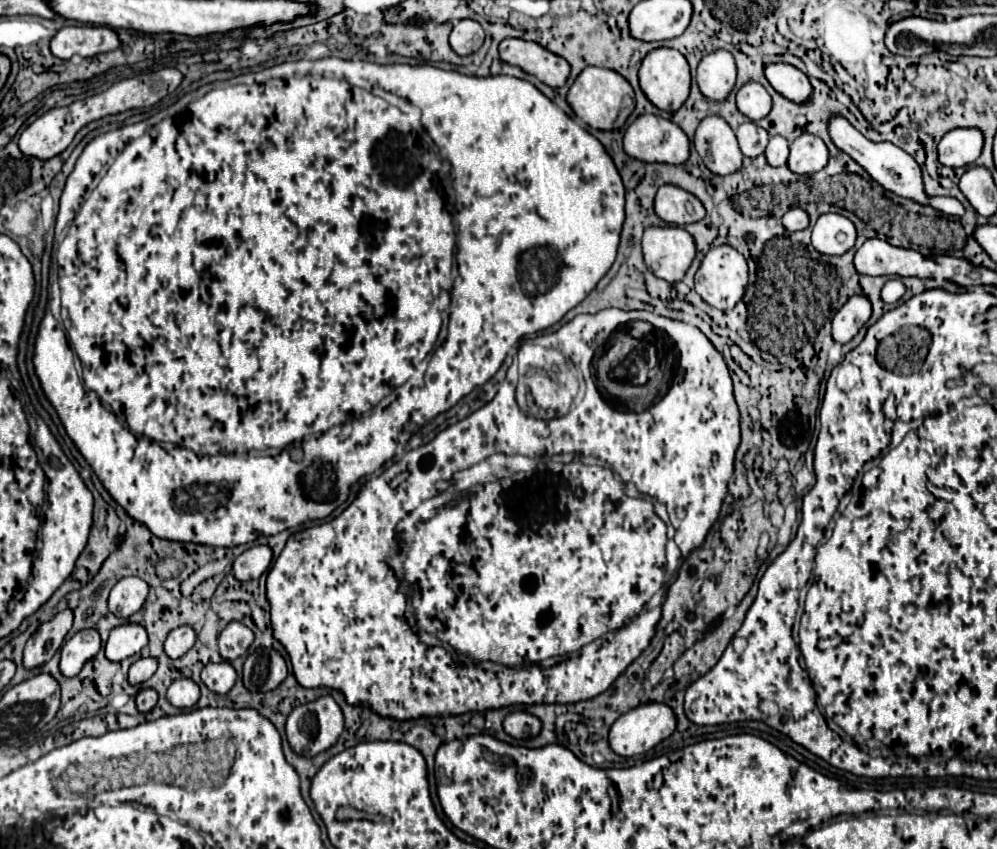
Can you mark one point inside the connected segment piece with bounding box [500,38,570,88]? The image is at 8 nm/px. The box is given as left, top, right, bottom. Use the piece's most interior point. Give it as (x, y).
(552, 70)

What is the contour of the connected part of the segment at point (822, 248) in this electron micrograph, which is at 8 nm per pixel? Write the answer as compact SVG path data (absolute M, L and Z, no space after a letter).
M822 214L812 228L812 246L822 254L844 254L854 242L856 228L842 214Z

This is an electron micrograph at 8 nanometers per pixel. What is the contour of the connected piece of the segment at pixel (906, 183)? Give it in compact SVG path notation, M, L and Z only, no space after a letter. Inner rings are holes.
M836 116L830 120L830 136L832 136L832 142L842 150L846 152L852 160L856 160L868 174L874 182L878 182L882 188L890 190L892 194L898 194L898 196L904 196L904 198L910 198L918 204L928 204L932 206L934 210L940 210L944 214L952 214L952 216L964 216L964 206L956 200L956 198L946 198L946 196L928 196L924 194L924 184L922 184L922 172L920 172L920 166L918 162L908 154L904 152L902 148L894 146L892 142L872 142L868 138L864 138L848 120Z

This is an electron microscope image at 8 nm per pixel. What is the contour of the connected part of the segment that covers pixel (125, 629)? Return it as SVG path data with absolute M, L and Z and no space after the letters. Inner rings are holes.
M124 624L110 632L110 638L104 646L106 658L110 662L122 662L140 654L140 650L148 644L146 630L140 624Z

